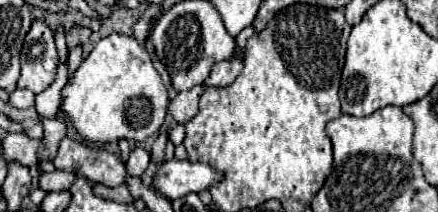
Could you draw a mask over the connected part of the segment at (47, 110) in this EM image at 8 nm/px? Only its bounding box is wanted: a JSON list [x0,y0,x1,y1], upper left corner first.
[36,62,68,120]

